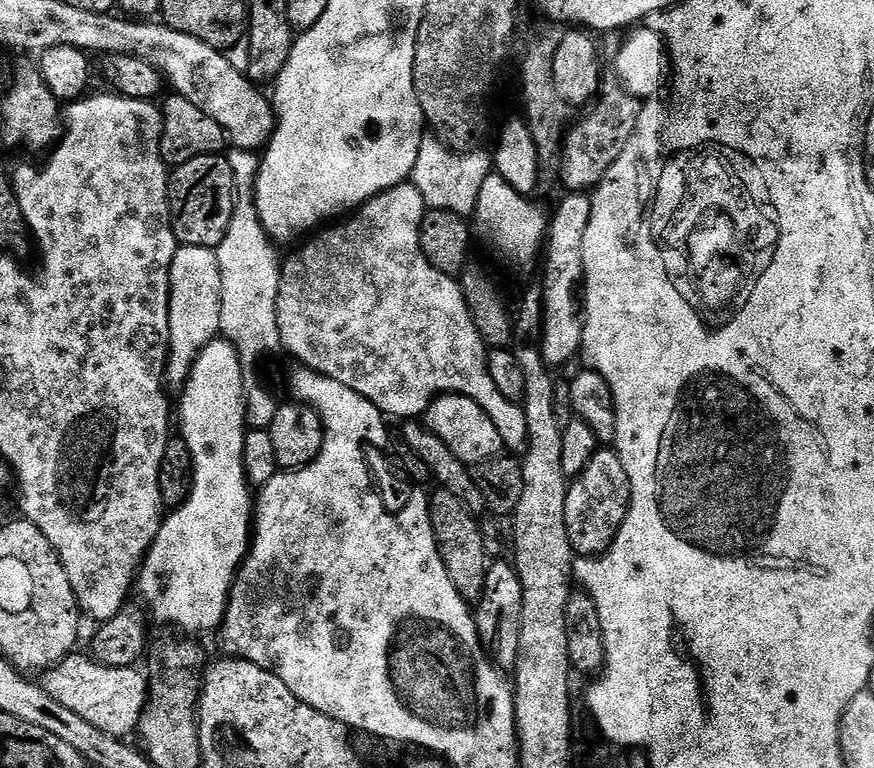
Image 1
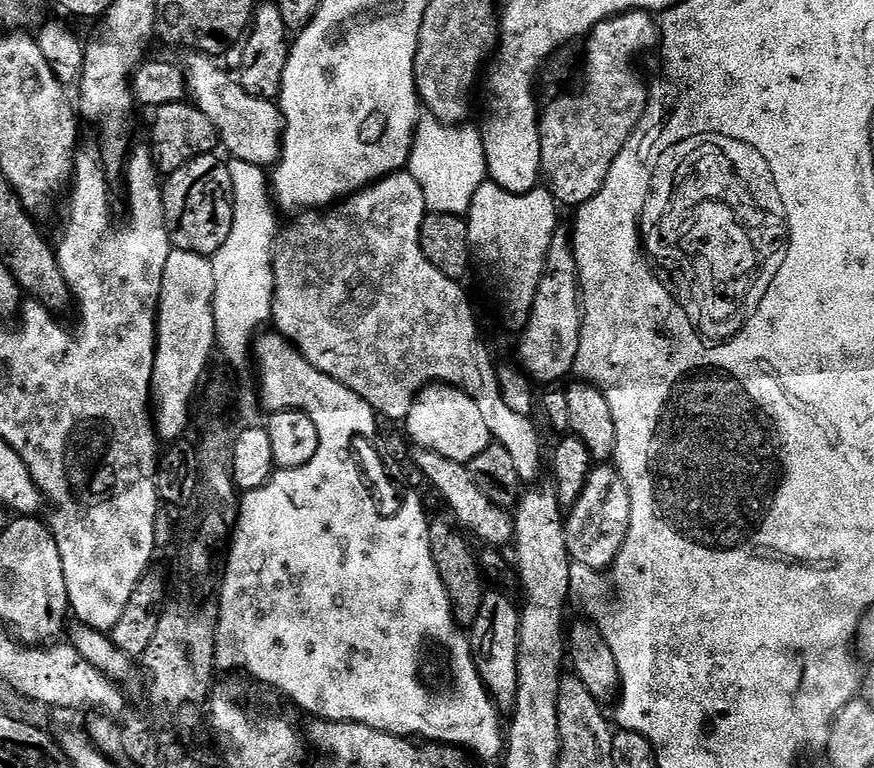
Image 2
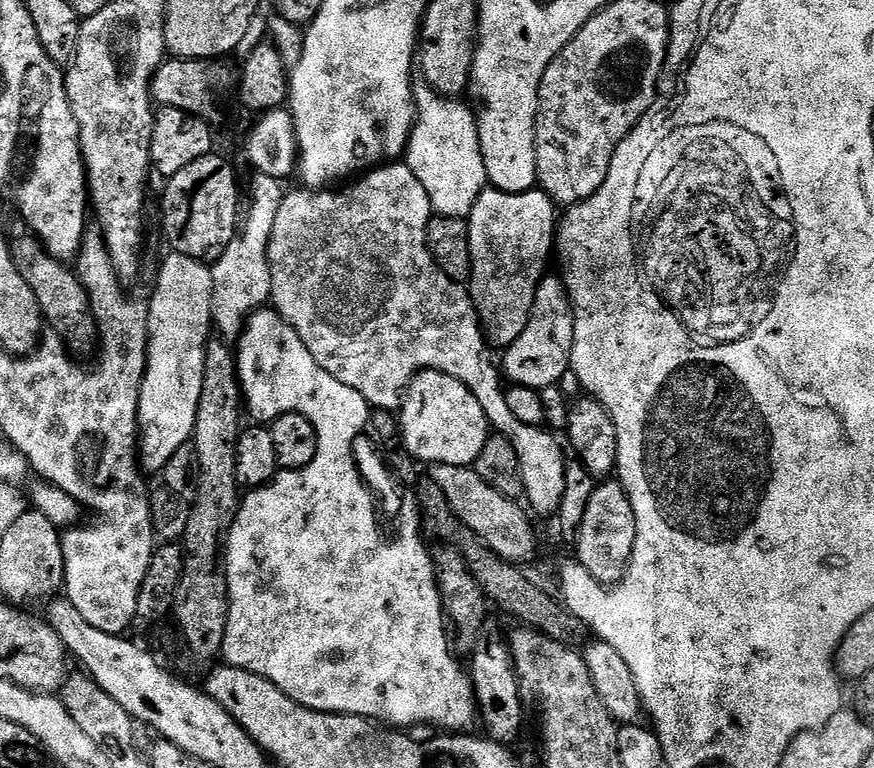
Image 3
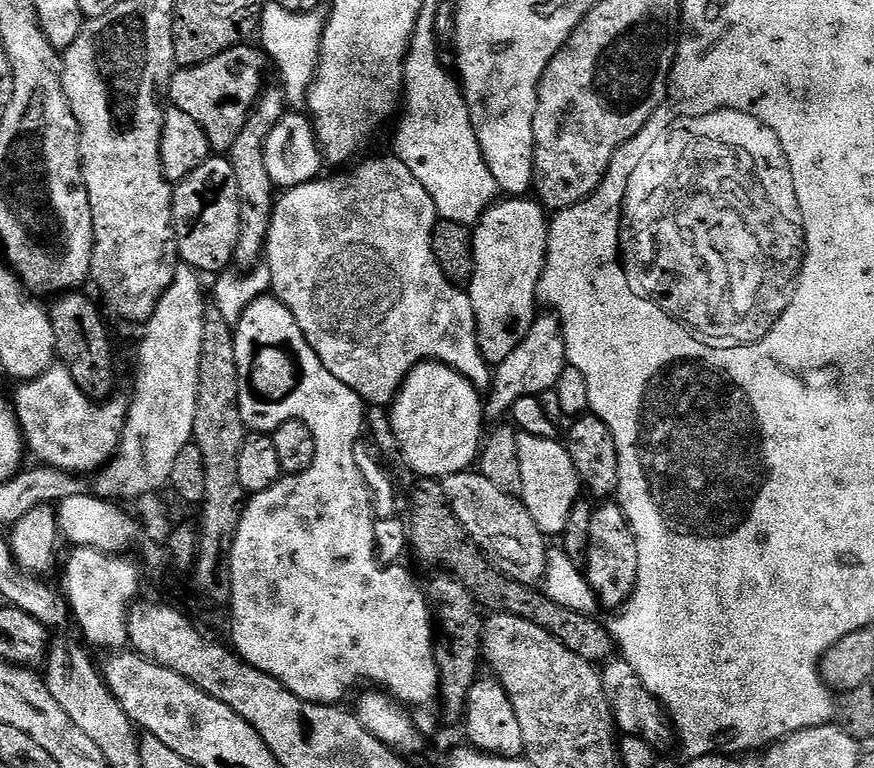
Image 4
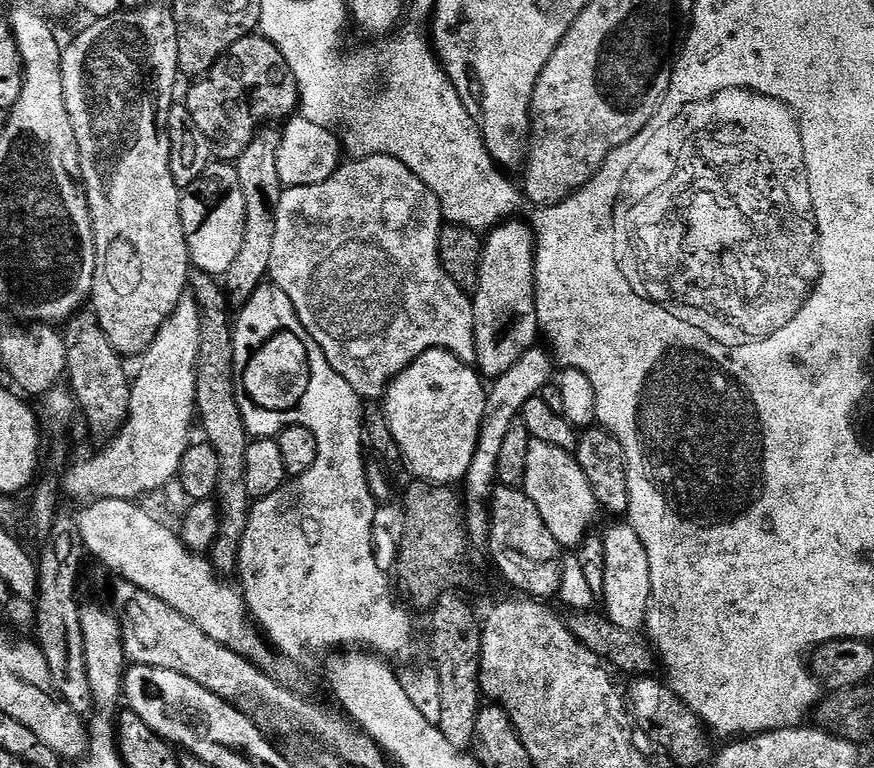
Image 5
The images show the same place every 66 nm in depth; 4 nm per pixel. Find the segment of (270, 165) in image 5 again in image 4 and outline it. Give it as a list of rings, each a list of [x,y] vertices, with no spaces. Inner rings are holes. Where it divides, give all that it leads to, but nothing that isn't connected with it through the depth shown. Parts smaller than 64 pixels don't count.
[[[265,87],[252,113],[246,118],[246,126],[242,126],[242,134],[234,142],[230,159],[234,166],[234,178],[238,182],[238,202],[240,203],[240,233],[238,246],[234,250],[234,264],[237,269],[255,269],[261,263],[268,243],[268,231],[272,221],[272,209],[275,207],[274,185],[270,174],[266,171],[264,147],[266,138],[270,138],[270,130],[278,126],[278,122],[286,115],[286,97],[283,87]]]

